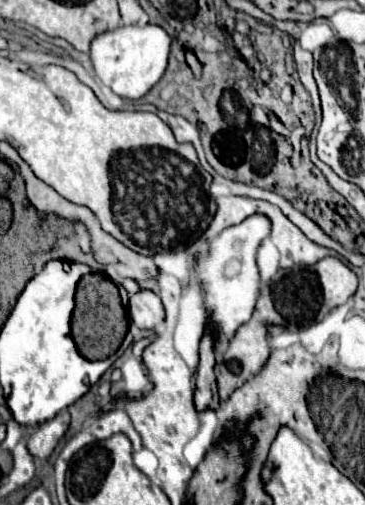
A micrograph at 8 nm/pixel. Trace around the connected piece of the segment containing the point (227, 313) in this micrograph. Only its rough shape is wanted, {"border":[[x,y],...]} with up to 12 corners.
{"border":[[255,213],[197,257],[217,359],[259,295]]}

